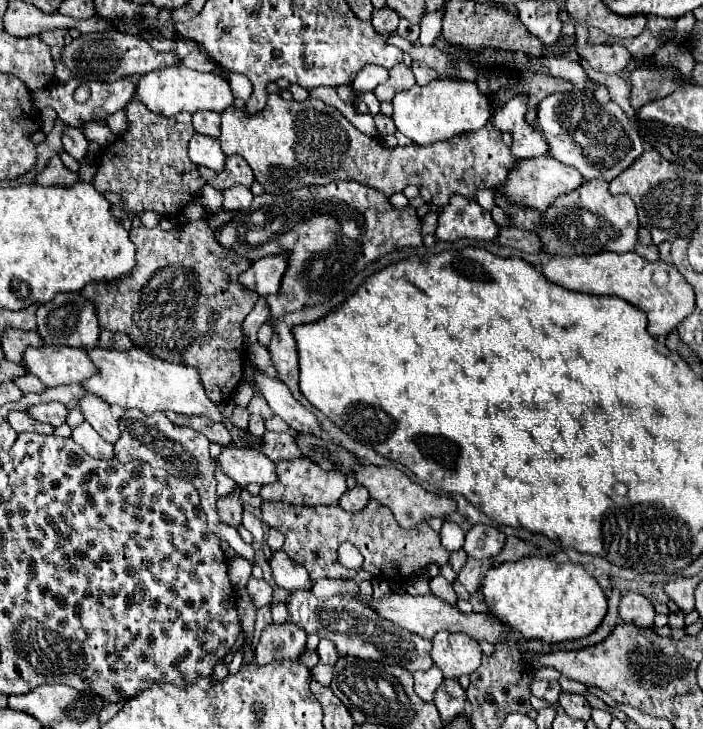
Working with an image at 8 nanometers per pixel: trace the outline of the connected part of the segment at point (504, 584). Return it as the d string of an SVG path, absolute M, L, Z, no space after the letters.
M527 556L489 568L481 592L495 618L507 622L525 640L539 638L547 644L591 634L607 612L607 598L601 586L581 564L559 562L549 556Z

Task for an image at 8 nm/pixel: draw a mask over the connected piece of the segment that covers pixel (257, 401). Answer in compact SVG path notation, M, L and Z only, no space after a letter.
M253 396L253 400L249 402L249 414L257 414L261 418L271 418L271 410L269 410L269 404L261 398L261 396Z

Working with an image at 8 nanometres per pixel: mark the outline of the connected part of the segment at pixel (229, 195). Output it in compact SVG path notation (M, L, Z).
M233 186L229 190L223 190L223 212L233 212L233 210L247 210L253 200L250 189L243 186Z

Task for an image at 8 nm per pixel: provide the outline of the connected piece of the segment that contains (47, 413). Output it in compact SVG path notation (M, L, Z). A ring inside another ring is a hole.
M49 402L49 404L35 404L27 408L27 414L37 420L51 426L61 426L67 418L67 406L61 402Z

